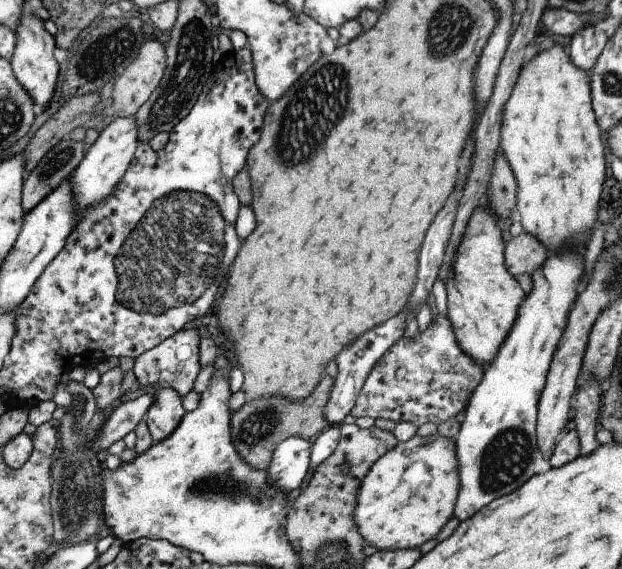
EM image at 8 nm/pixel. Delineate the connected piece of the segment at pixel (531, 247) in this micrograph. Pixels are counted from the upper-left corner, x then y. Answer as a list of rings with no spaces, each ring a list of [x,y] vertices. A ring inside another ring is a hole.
[[[521,231],[517,236],[505,242],[503,261],[506,270],[511,275],[531,276],[534,269],[541,267],[547,254],[545,246],[534,235]]]

